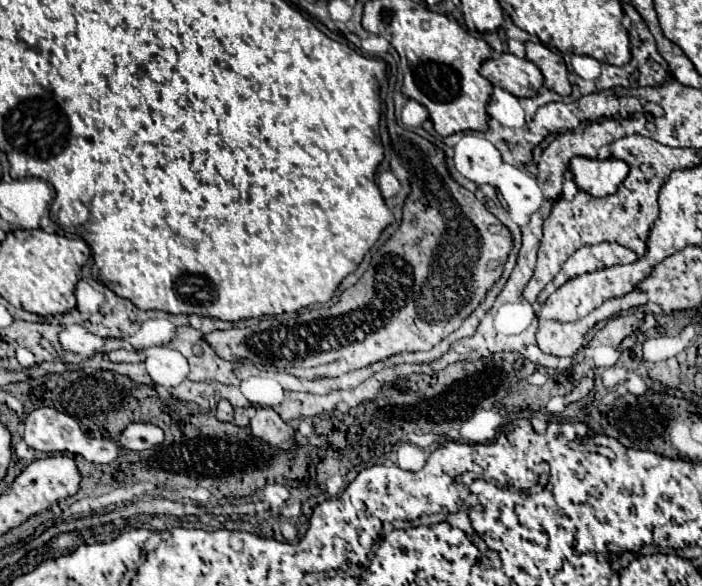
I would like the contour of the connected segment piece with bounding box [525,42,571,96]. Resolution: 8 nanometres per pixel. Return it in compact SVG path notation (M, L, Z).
M525 42L525 50L527 50L525 58L531 60L543 72L545 86L549 90L557 92L559 96L569 96L571 84L569 84L569 72L567 72L563 58L543 44Z

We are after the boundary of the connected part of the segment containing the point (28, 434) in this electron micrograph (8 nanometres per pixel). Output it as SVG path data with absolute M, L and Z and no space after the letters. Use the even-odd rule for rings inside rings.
M37 408L29 412L25 420L23 440L33 450L41 452L71 452L83 456L83 440L87 436L81 432L79 424L57 412L55 408Z

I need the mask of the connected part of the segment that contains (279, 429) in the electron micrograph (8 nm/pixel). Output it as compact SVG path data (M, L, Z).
M255 408L251 418L251 432L253 436L259 436L259 440L267 440L277 448L293 448L295 430L287 422L283 422L273 408Z

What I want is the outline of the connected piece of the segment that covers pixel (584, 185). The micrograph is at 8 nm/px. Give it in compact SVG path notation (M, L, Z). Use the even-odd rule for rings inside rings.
M575 156L569 162L569 170L573 174L573 182L577 184L577 188L597 198L615 194L619 184L629 174L627 164L623 164L621 160L611 160L611 158L587 160L587 158Z

